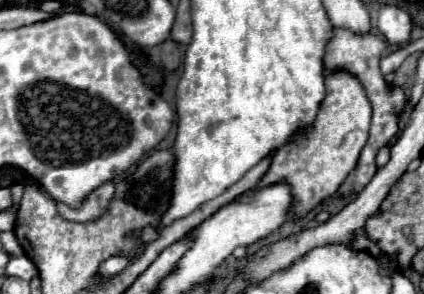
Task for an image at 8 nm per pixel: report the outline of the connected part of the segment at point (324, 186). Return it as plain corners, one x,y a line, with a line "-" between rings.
358,80
348,82
348,86
342,88
338,94
326,94
326,100
320,106
314,126
298,132
290,144
282,146
272,156
270,170
262,176
254,190
272,184
288,184
292,190
290,216
292,220
304,218
320,202
334,196
344,178
354,170
358,156
368,140
370,116
370,102

